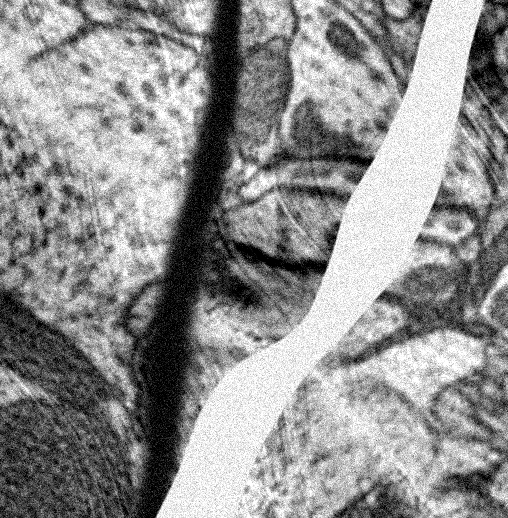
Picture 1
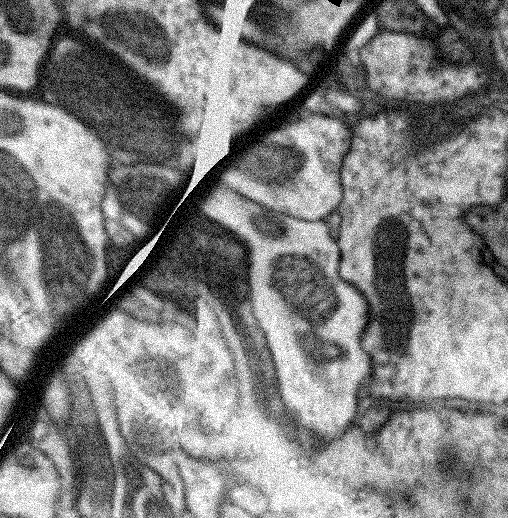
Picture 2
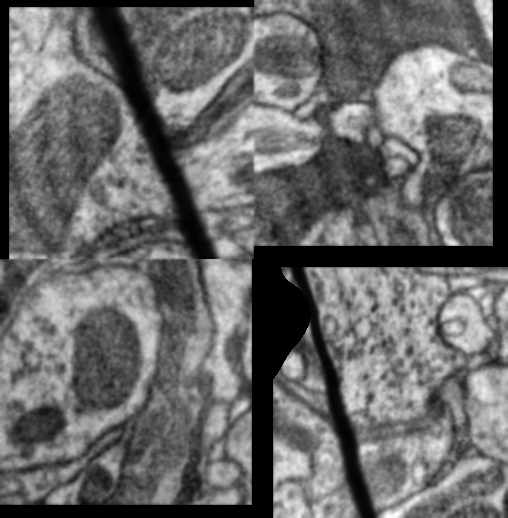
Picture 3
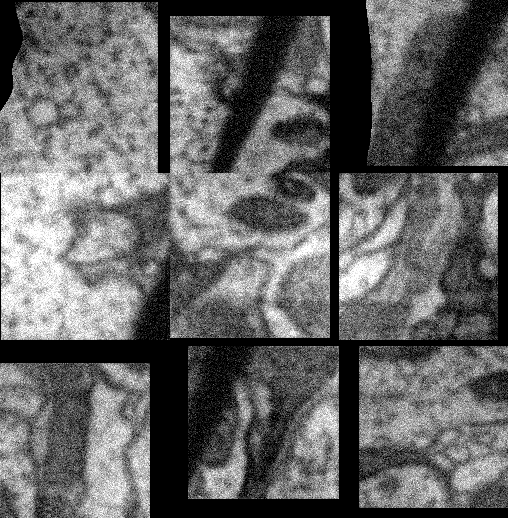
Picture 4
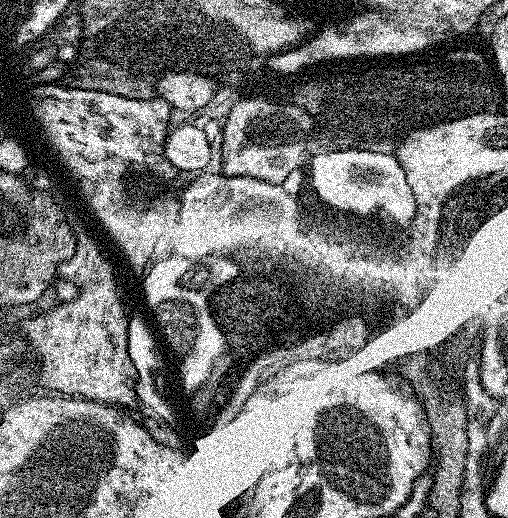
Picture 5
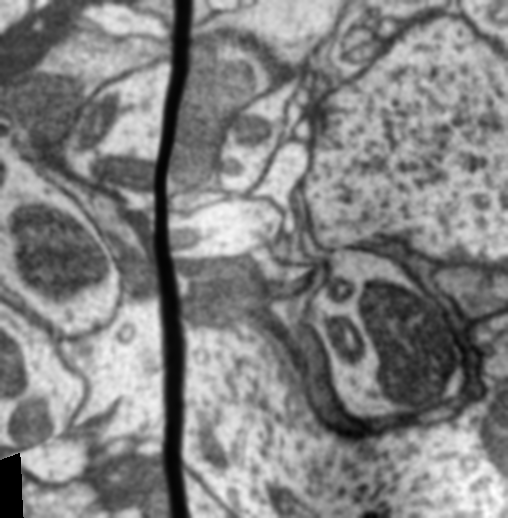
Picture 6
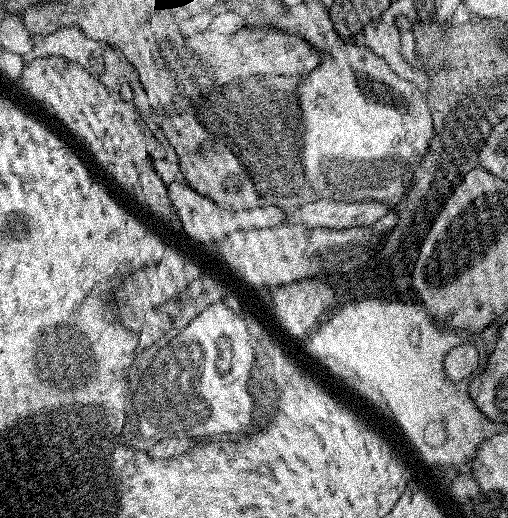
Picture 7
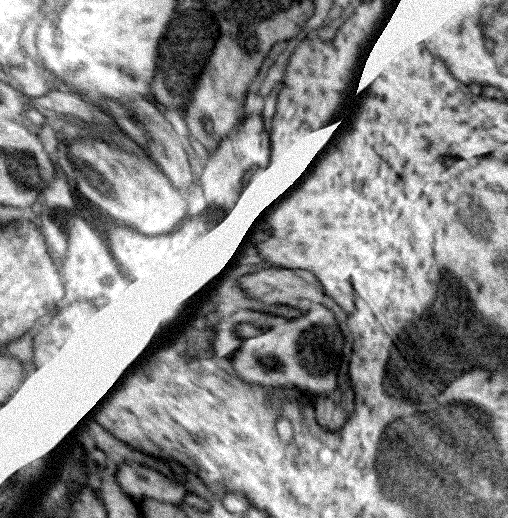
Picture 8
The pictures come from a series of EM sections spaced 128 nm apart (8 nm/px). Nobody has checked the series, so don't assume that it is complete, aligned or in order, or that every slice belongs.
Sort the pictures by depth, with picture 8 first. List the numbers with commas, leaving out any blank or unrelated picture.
8, 1, 7, 6, 4, 3, 5, 2

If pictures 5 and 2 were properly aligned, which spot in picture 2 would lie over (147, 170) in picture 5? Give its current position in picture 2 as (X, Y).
(372, 116)

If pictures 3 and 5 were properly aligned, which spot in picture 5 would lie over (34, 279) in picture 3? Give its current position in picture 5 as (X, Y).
(275, 367)

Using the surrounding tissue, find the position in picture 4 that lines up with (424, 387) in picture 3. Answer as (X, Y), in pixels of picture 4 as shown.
(197, 151)

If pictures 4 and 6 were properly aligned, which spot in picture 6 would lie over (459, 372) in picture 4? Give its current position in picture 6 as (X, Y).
(309, 484)

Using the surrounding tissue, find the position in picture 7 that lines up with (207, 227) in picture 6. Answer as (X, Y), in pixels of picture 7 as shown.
(269, 251)

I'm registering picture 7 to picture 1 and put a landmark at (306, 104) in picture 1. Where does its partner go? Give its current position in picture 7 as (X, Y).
(318, 145)

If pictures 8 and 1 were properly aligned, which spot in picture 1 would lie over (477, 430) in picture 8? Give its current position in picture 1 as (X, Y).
(3, 431)

